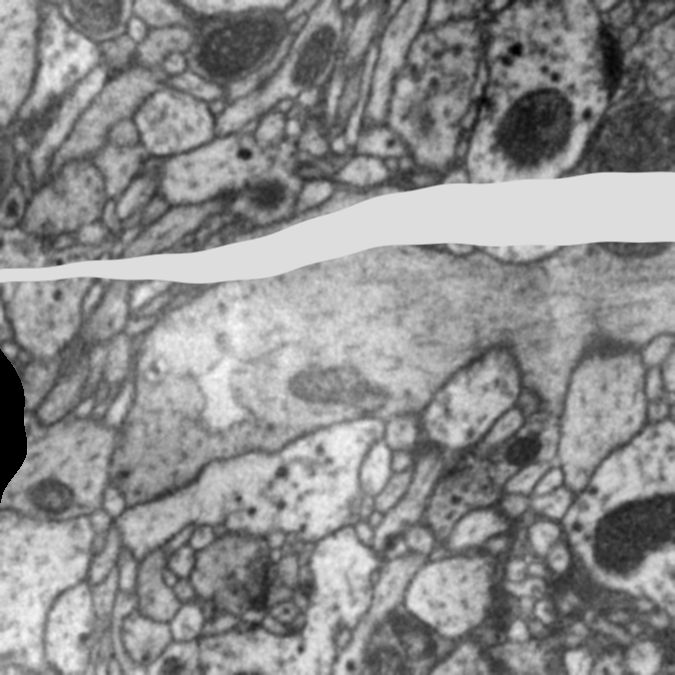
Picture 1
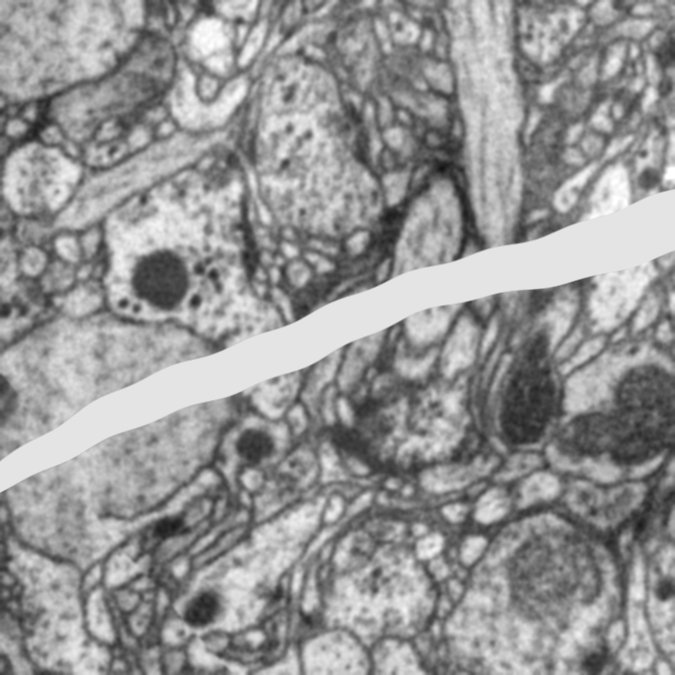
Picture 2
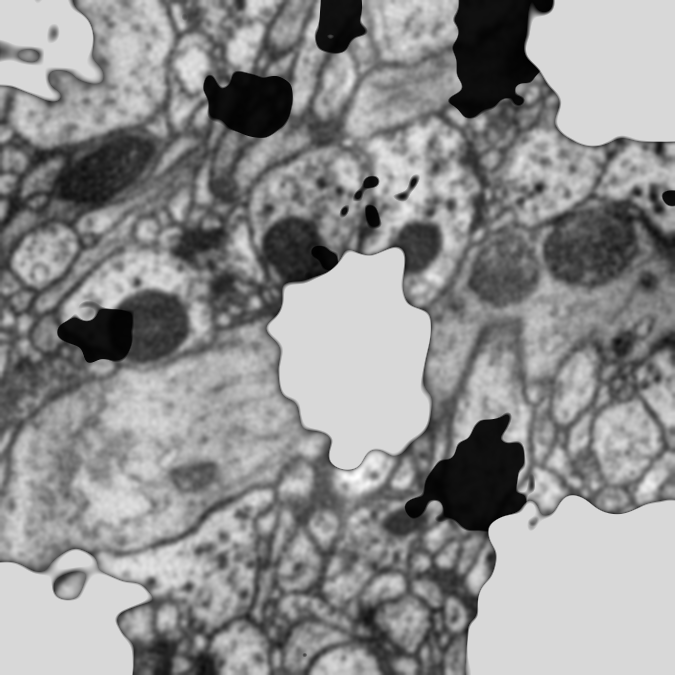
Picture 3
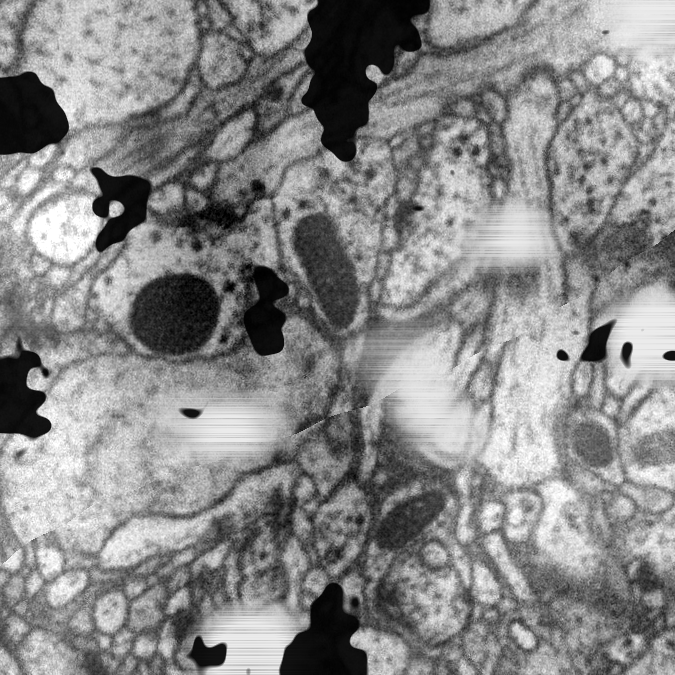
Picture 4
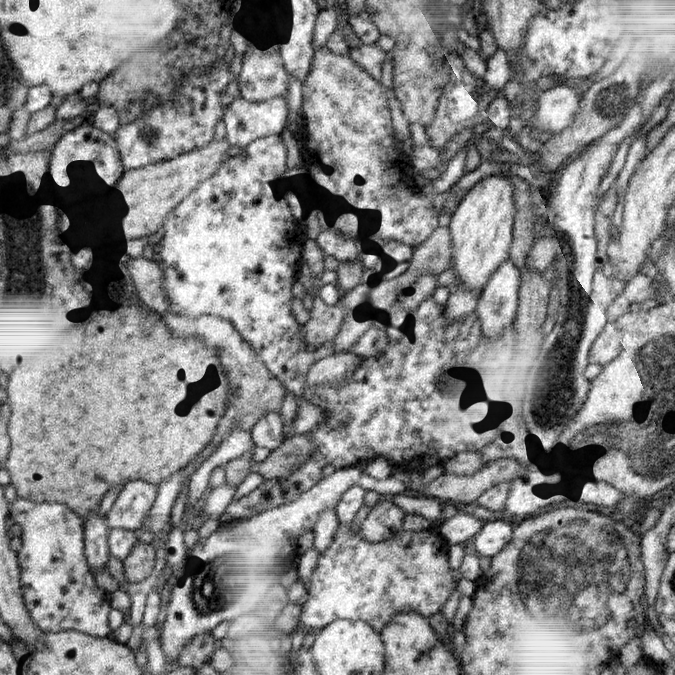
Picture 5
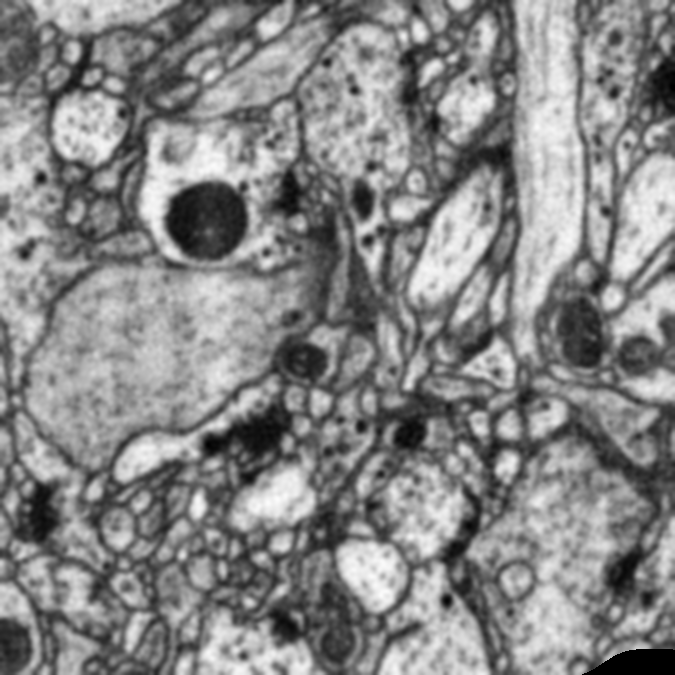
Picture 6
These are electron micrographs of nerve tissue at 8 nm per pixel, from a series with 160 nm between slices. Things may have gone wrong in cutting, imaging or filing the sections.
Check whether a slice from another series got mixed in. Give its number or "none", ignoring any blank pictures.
none

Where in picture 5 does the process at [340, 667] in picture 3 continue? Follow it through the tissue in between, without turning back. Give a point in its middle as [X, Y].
[350, 655]

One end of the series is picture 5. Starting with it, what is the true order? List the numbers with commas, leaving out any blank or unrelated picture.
5, 2, 6, 4, 3, 1

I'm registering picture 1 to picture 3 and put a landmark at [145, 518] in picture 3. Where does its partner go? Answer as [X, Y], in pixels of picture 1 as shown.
[252, 423]

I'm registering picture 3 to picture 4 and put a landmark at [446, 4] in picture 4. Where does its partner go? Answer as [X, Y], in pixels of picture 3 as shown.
[409, 6]

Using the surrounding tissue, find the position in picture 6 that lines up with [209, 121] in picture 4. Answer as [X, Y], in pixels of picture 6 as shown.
[231, 25]

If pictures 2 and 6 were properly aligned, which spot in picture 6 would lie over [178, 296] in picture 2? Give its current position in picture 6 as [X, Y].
[224, 240]

